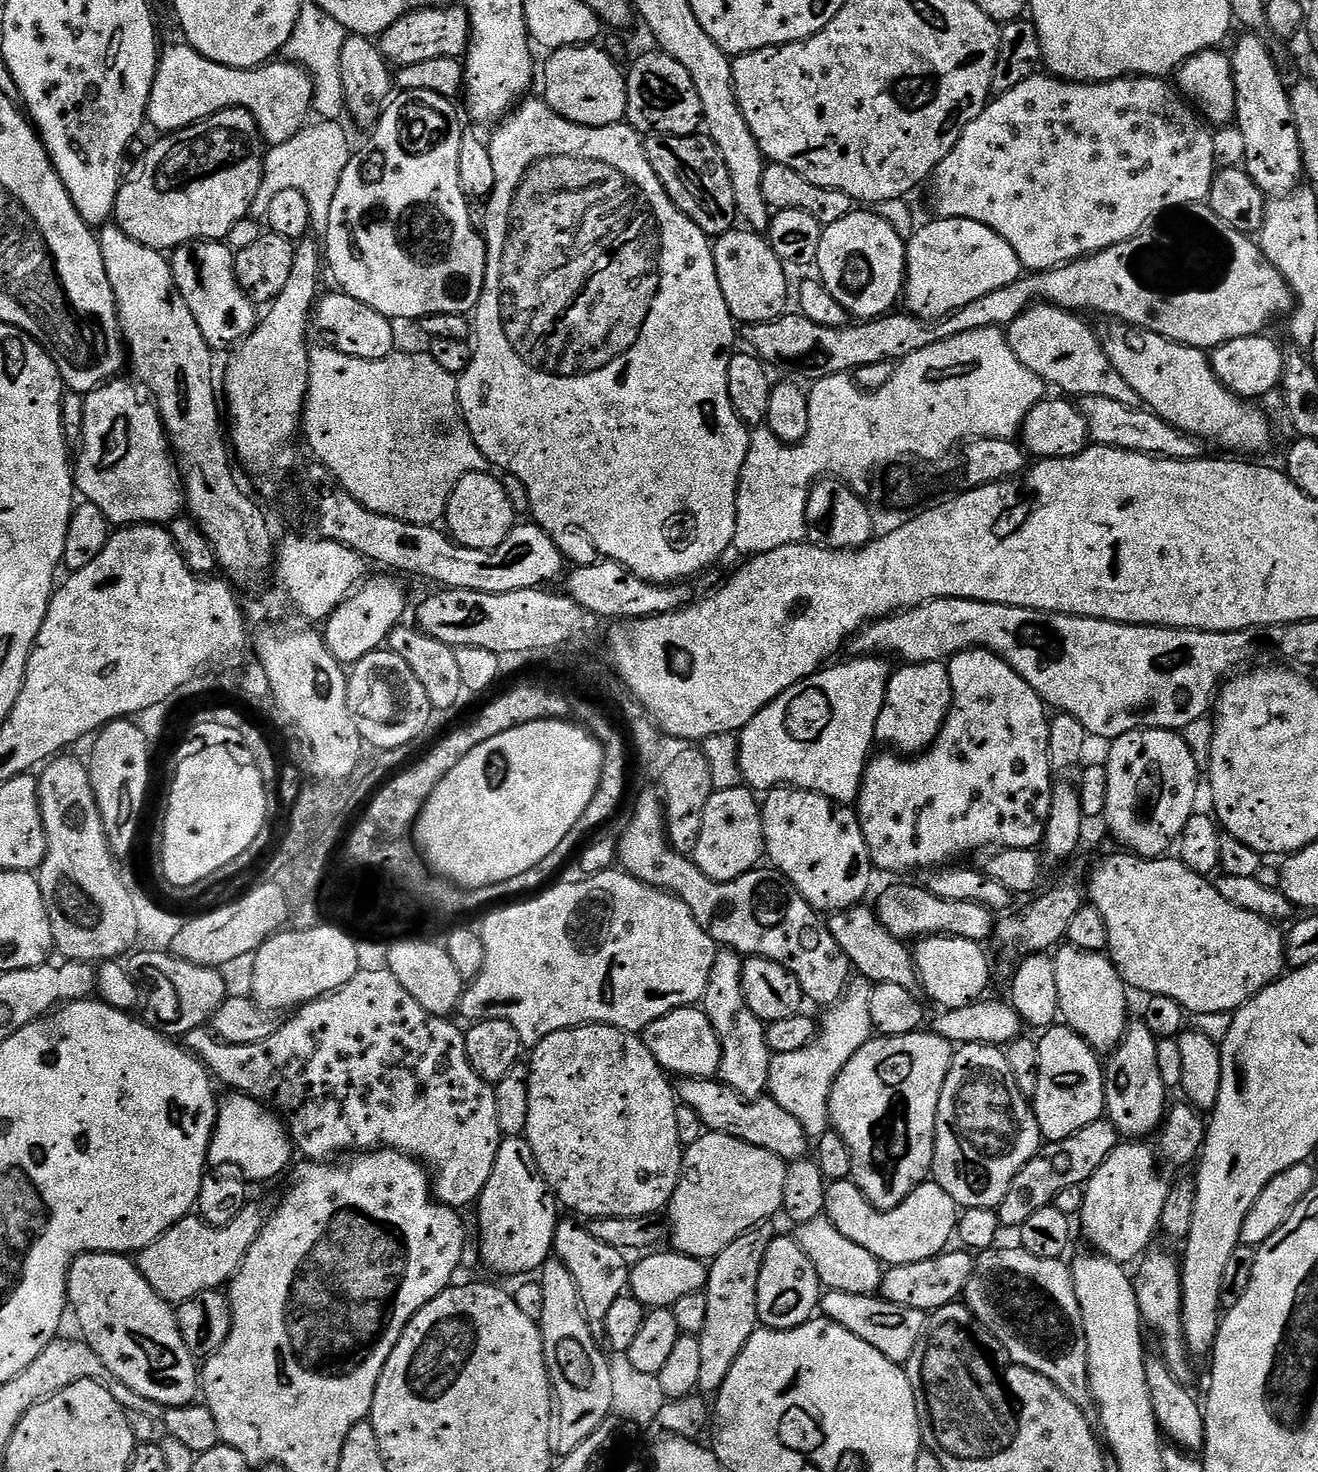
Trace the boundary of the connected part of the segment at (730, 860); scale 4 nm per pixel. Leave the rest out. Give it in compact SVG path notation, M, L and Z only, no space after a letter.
M747 786L715 790L706 810L702 810L702 830L698 830L698 846L690 856L698 870L719 884L729 884L753 871L765 859L762 804L757 793Z

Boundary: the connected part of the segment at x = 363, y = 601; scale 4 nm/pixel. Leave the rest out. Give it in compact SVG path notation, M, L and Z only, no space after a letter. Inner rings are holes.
M380 575L384 576L376 576L373 580L371 580L371 578L365 579L363 583L353 591L352 595L347 596L346 599L333 610L331 616L323 621L322 635L324 641L330 650L330 654L334 654L334 658L339 664L353 666L371 652L374 652L377 649L383 649L386 641L393 635L393 633L395 633L398 625L403 621L400 619L403 618L404 611L408 608L408 600L404 597L404 588L398 581L396 581L399 579L397 579L395 575Z

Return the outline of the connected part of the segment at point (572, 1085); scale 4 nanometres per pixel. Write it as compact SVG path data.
M583 1024L577 1028L558 1030L546 1038L542 1038L542 1042L538 1042L536 1047L531 1049L530 1056L532 1056L532 1060L530 1059L528 1064L530 1114L526 1118L526 1130L523 1137L528 1141L530 1150L534 1150L534 1158L557 1201L563 1207L565 1204L570 1211L577 1212L577 1214L572 1213L577 1217L617 1216L626 1218L627 1216L654 1216L663 1213L663 1208L665 1211L671 1205L674 1190L680 1184L680 1177L684 1170L685 1146L698 1142L698 1138L704 1136L706 1129L702 1118L698 1118L698 1114L694 1114L694 1110L690 1110L690 1106L680 1104L678 1107L678 1092L674 1084L671 1084L673 1081L670 1079L669 1073L665 1072L662 1066L658 1066L654 1054L650 1054L650 1050L646 1050L643 1039L637 1033L623 1032L622 1029L614 1026Z

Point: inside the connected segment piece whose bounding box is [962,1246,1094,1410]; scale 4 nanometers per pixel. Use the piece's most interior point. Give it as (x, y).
(1029, 1304)

